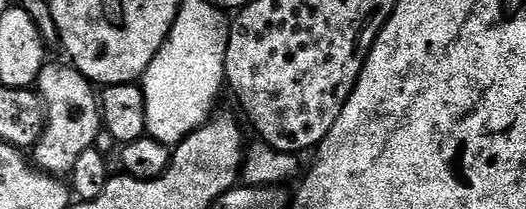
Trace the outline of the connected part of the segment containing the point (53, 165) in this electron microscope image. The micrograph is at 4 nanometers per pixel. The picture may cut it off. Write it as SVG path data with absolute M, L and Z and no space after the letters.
M47 61L40 69L36 90L46 106L46 124L38 144L32 149L32 163L39 171L55 177L69 176L84 149L95 146L104 131L100 95L95 84L69 62Z

